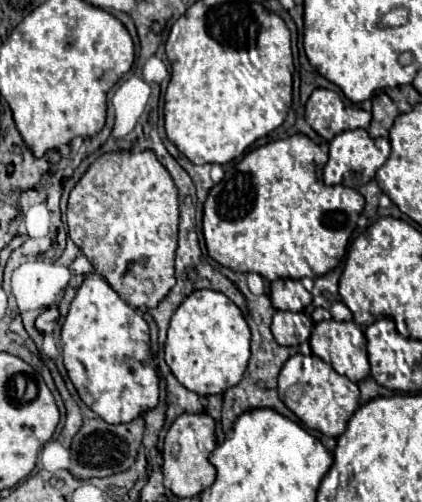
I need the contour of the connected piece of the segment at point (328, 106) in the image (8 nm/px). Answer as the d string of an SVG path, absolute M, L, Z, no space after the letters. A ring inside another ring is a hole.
M316 89L306 103L306 121L320 137L330 141L346 129L366 129L370 113L330 89Z

